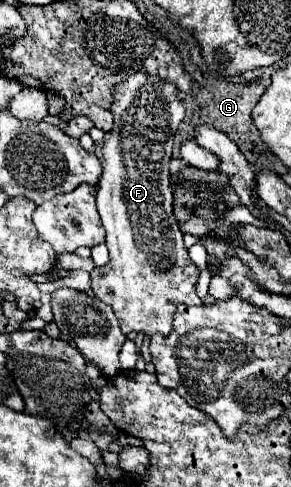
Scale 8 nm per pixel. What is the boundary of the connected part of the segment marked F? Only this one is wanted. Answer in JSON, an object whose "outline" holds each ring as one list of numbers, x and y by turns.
{"outline":[[144,72,132,74,128,80,120,82,114,90,114,128,106,134,104,142,104,162,102,176,96,194,96,206,100,220,106,228,106,246,110,250,110,262,106,266,92,270,92,290,98,300,112,306,120,328,124,334,142,332,154,336,156,332,168,336,172,332,172,322,176,308,180,304,202,304,196,294,196,282,200,268,188,258,182,242,174,212,172,212,172,190,168,162,172,158,174,136,178,124,184,118,184,104,178,98,174,84,158,80,158,76,146,76]]}

